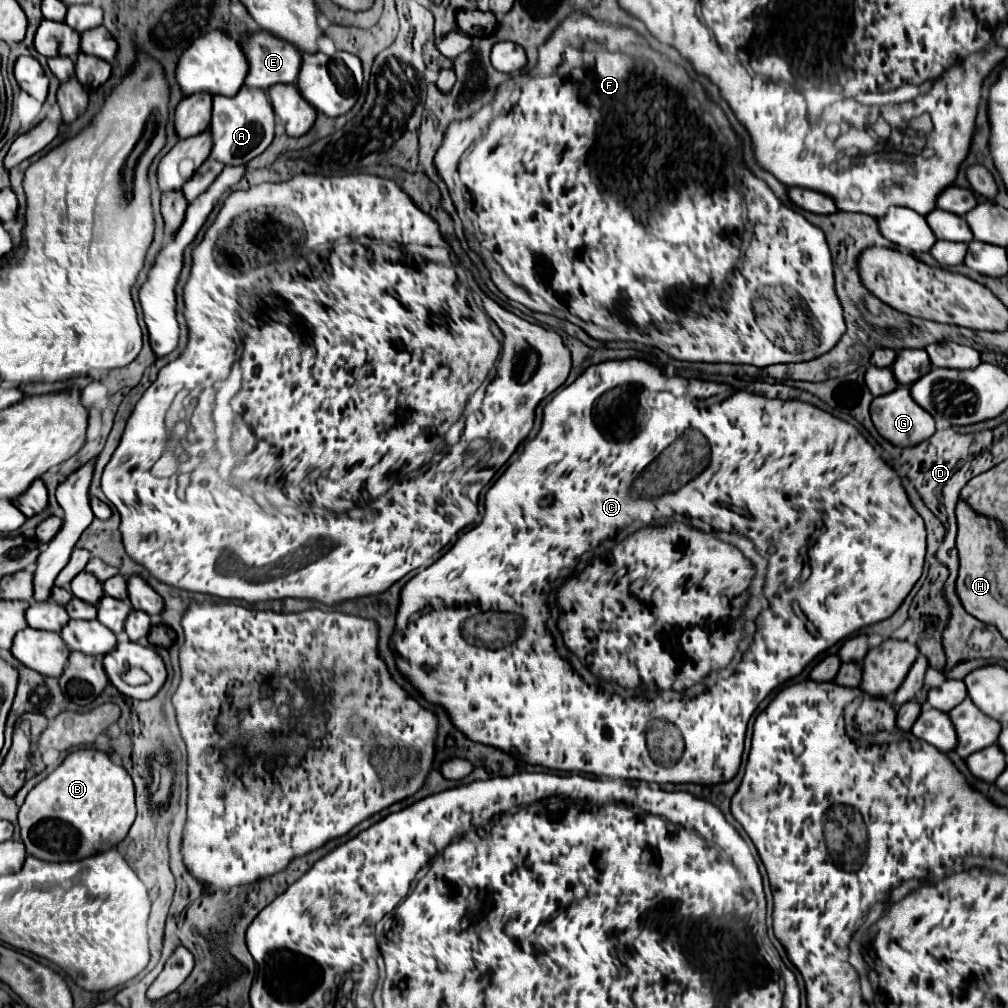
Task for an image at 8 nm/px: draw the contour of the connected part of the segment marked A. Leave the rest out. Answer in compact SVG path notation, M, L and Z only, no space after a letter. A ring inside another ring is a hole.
M242 86L240 92L232 98L214 96L210 134L212 134L212 150L208 158L218 160L226 166L248 164L252 158L262 154L264 148L268 148L274 138L274 110L266 92Z

